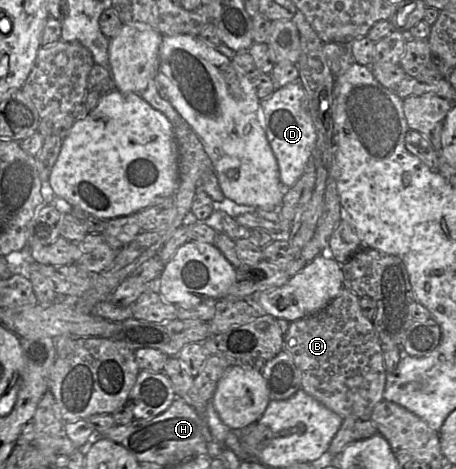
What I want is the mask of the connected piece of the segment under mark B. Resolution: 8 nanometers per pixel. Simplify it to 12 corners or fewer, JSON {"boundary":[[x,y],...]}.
{"boundary":[[342,288],[291,322],[301,389],[370,420],[387,373],[359,299]]}

